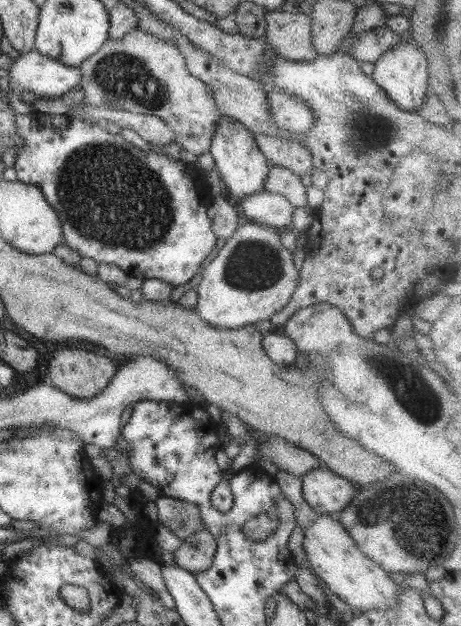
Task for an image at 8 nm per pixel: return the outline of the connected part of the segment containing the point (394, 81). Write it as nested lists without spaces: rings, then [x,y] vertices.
[[[403,36],[396,46],[384,50],[380,58],[373,62],[370,78],[394,102],[396,108],[414,113],[424,104],[424,94],[428,91],[427,68],[426,56],[420,52],[420,48],[407,36]]]

